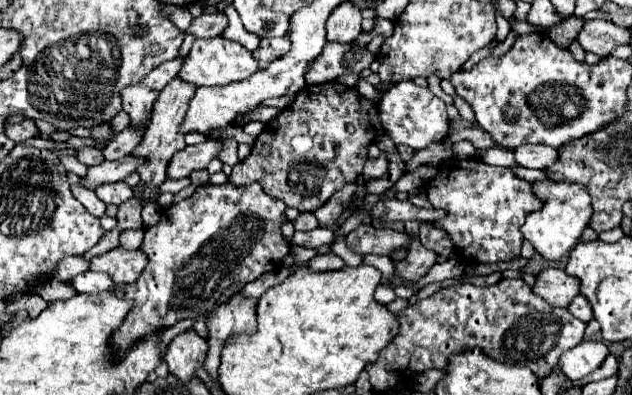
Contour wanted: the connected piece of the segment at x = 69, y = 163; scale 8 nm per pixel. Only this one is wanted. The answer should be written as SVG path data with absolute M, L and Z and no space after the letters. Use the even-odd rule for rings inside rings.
M62 155L62 157L58 157L58 161L64 165L64 169L66 169L66 171L74 171L76 175L84 175L84 173L88 171L88 167L86 167L86 165L82 165L76 157Z

